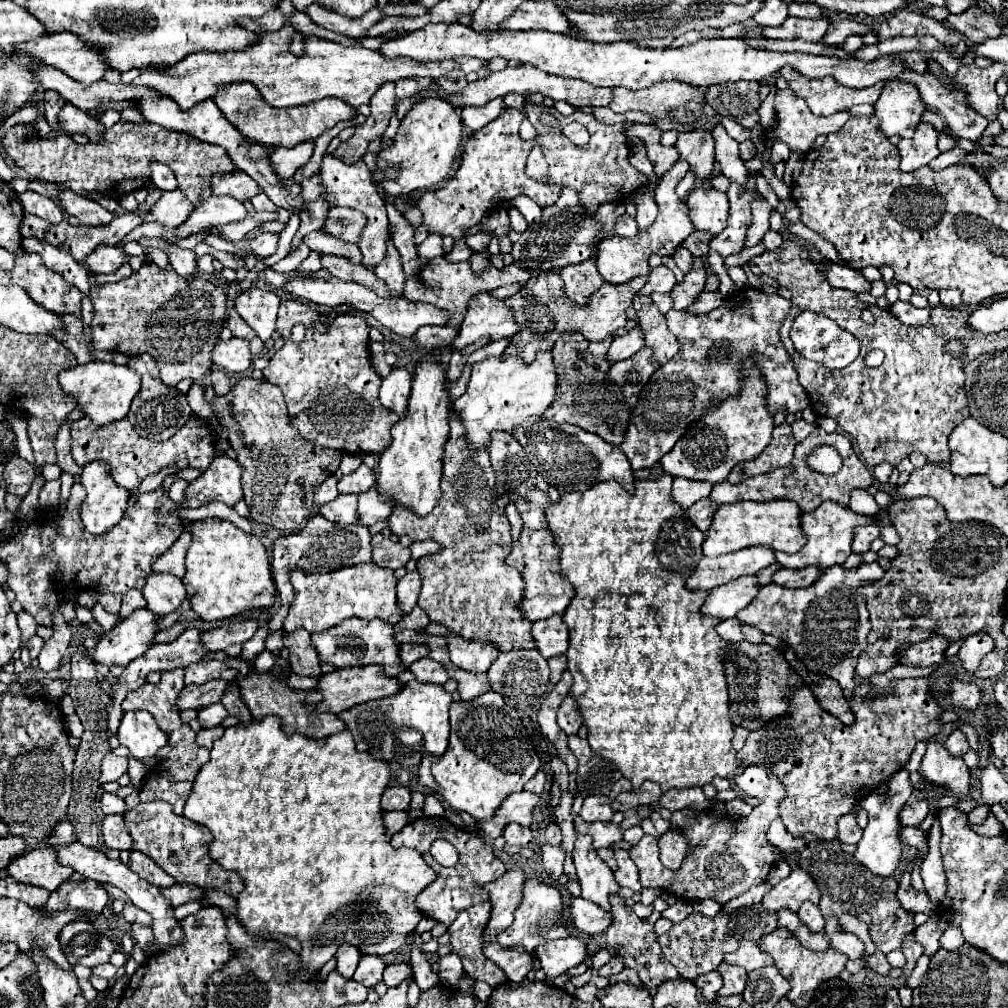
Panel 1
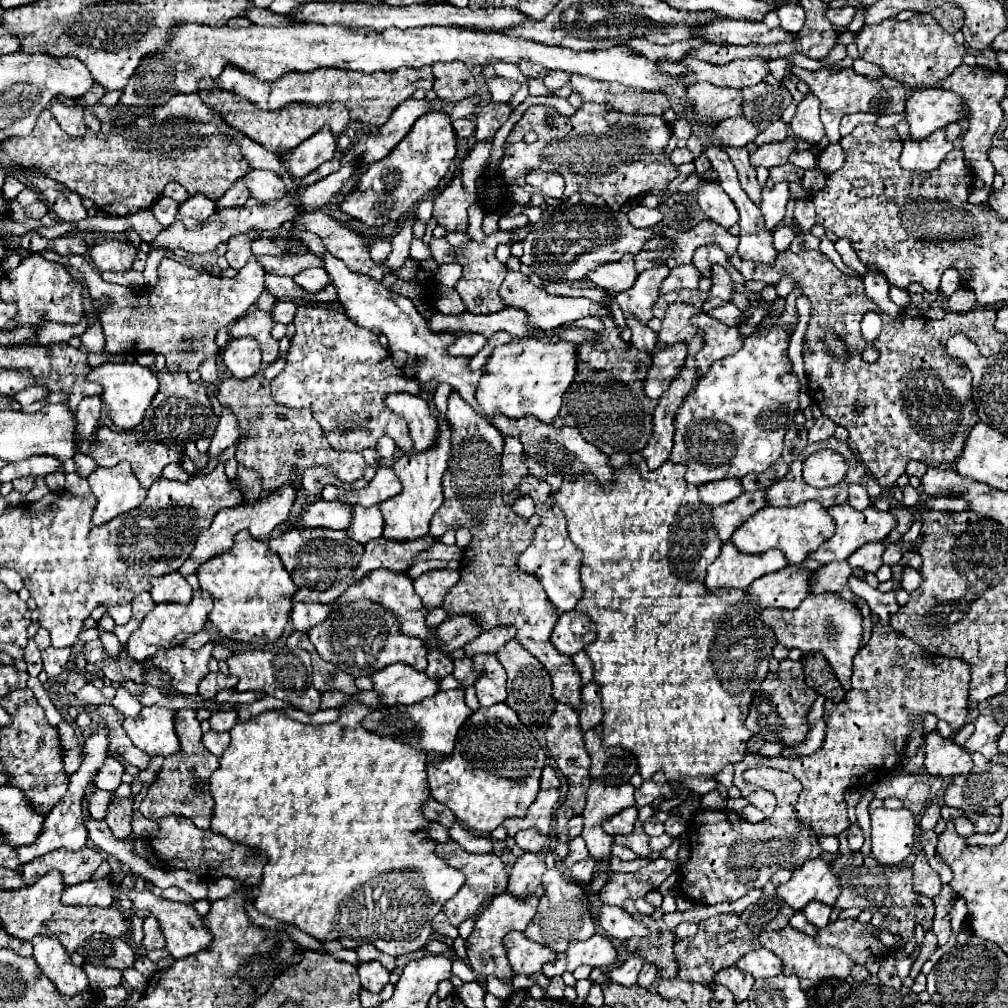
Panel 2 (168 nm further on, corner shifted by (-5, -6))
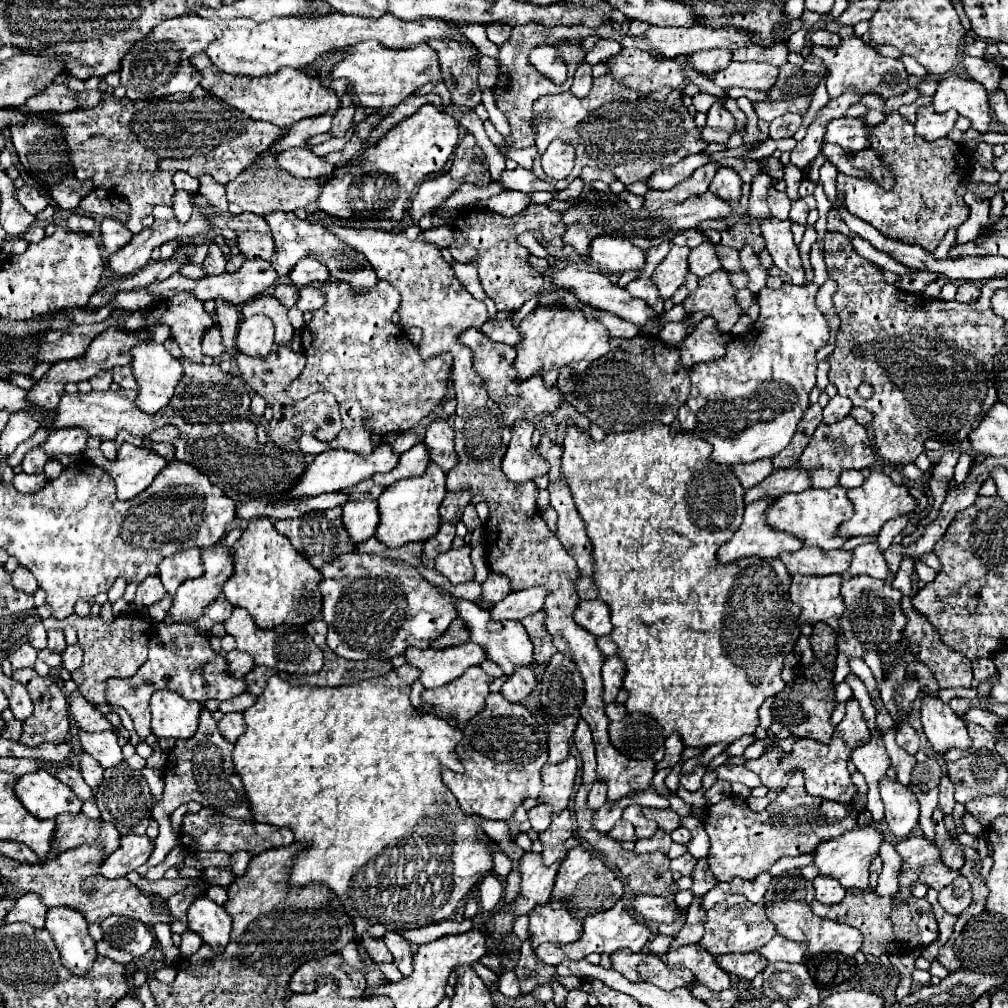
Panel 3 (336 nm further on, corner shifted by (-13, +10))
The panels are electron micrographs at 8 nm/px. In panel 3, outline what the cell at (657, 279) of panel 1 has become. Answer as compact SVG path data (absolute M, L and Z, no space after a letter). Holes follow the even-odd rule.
M704 242L698 248L694 248L688 262L690 262L690 272L696 276L710 276L712 272L720 270L720 258L716 246L710 242Z

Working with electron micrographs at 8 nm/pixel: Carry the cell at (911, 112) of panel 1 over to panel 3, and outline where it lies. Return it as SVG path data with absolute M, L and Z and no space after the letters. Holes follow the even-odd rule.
M948 76L938 84L932 106L936 112L956 108L958 114L966 116L972 122L972 128L980 134L986 134L992 122L988 92L974 80L964 80L960 76Z

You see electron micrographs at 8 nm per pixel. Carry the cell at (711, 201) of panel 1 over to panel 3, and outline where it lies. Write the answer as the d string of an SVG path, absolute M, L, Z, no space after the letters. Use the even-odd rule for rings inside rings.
M718 168L710 184L710 192L726 202L738 202L742 192L742 180L732 168Z

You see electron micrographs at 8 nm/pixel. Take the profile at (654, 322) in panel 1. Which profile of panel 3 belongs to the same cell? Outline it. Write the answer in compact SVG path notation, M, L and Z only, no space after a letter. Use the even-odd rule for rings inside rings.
M724 270L700 278L696 292L684 300L684 308L688 314L708 312L712 318L716 318L722 332L730 332L738 318L744 314L736 302L736 290L732 288L730 278Z

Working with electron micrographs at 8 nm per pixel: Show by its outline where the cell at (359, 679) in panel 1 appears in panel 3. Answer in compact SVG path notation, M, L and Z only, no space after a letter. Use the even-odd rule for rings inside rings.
M464 642L444 650L434 648L408 648L404 654L408 664L420 670L420 682L424 688L438 688L456 680L470 666L480 666L486 660L486 652L476 642Z

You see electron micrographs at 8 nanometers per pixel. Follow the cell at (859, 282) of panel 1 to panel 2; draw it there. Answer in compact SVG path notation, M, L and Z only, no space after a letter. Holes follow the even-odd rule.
M870 268L870 272L864 278L864 294L866 298L870 298L872 302L876 302L880 306L880 310L888 316L898 316L904 308L896 306L890 298L888 298L888 280L882 276L882 272L878 272L876 268Z

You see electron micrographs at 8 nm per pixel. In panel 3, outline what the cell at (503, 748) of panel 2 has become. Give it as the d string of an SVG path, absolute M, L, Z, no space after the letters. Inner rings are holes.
M490 694L484 712L466 724L462 746L468 754L466 772L454 774L452 770L444 770L442 780L466 816L476 814L486 820L508 820L526 798L540 794L540 768L548 760L548 732L538 716L524 706L504 700L502 694Z

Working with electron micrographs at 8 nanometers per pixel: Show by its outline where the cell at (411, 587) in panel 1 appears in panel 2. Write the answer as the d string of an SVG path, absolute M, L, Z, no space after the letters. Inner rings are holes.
M428 570L414 580L414 590L424 602L424 606L432 610L442 604L444 592L448 592L448 588L456 582L458 582L456 570Z

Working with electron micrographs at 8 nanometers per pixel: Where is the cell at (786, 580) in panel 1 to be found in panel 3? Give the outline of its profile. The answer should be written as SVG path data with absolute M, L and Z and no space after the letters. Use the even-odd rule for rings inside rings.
M856 576L852 580L844 580L842 582L842 598L844 598L844 614L840 618L840 630L842 634L838 636L838 664L836 664L836 674L838 674L838 684L844 682L844 678L848 674L852 674L850 670L850 660L852 658L864 658L866 652L886 652L890 650L892 644L900 642L904 626L906 626L906 614L902 610L902 592L892 588L890 580L876 580L870 576Z

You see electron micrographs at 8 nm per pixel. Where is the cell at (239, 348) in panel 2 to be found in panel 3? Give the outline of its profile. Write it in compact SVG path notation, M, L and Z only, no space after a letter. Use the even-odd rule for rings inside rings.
M250 316L242 320L236 336L238 350L246 356L264 358L270 354L274 344L274 324L268 316Z

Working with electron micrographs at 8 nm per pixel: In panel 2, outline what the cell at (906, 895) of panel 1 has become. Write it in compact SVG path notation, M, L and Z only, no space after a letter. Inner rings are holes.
M918 854L914 864L912 864L912 872L914 872L914 892L928 896L928 898L936 898L940 894L942 882L940 876L928 866L926 856Z

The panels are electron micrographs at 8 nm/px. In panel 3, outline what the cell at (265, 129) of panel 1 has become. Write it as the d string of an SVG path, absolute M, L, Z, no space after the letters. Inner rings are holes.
M212 66L202 68L202 86L216 94L226 104L242 110L246 116L254 120L266 120L276 126L292 126L302 118L320 116L324 112L336 112L340 108L340 100L334 90L324 88L318 78L310 78L300 70L280 70L280 74L272 76L234 76L224 74Z

